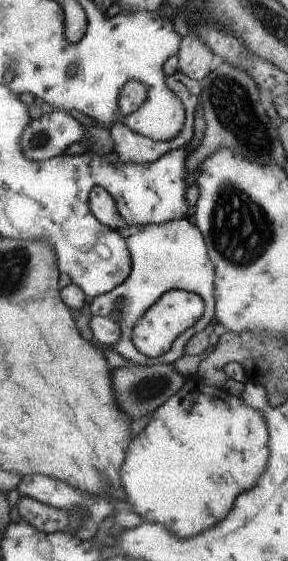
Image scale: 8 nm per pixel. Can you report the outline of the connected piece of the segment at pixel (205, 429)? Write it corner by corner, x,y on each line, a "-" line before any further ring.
197,374
187,376
183,387
161,405
141,435
135,437
127,451
125,469
121,467
121,479
133,513
151,523
163,523
165,529
181,539
195,537
205,529
221,523
234,508
241,491
249,491
265,469
269,457
269,437
265,419
253,407
245,405
239,396
231,395
223,387
210,386

